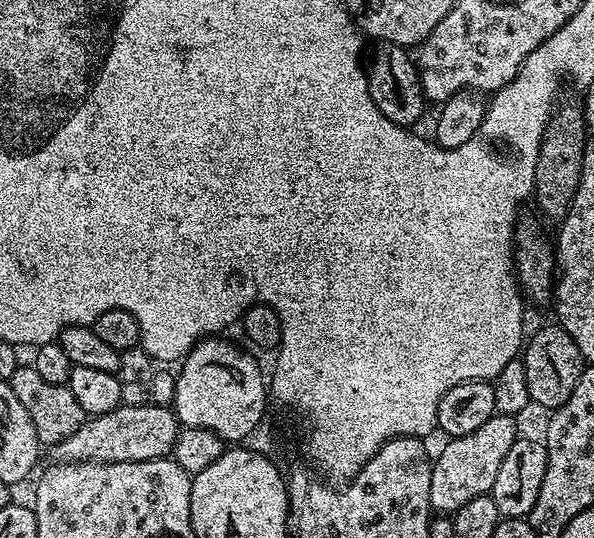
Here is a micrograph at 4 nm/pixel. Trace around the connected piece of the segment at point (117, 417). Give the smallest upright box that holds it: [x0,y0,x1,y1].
[51,402,179,464]

